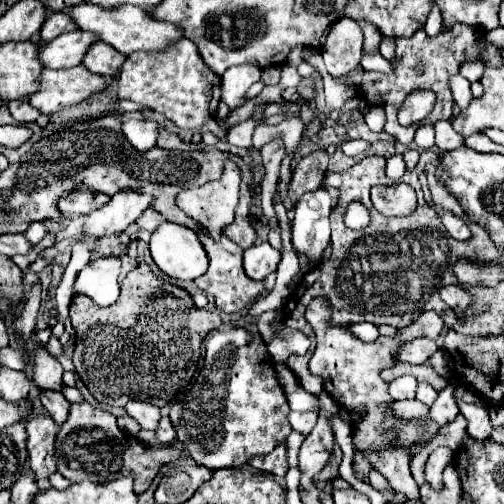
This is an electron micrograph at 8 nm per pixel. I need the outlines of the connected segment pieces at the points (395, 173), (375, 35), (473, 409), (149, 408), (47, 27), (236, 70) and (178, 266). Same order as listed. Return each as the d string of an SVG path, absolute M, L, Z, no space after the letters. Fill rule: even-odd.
M401 154L389 158L389 162L387 162L387 174L389 174L389 178L397 180L397 178L401 178L405 174L405 170L407 168L405 168L405 160L403 160Z
M357 20L357 24L361 26L363 36L365 36L363 48L365 50L377 50L379 48L379 40L381 40L381 32L377 32L377 28L373 28L373 24L363 24L363 20Z
M459 404L463 408L463 416L467 418L467 432L476 440L485 440L491 436L493 424L489 418L489 410L481 404Z
M133 400L133 402L129 402L125 408L127 408L127 414L129 414L131 418L135 418L143 428L147 428L147 430L157 428L157 422L159 422L159 418L161 418L157 406L147 404L147 402L141 402L141 400Z
M53 12L51 16L47 16L47 20L43 22L41 26L41 40L43 42L49 42L53 40L55 36L63 34L63 32L71 32L71 30L77 30L77 26L71 22L71 18L65 14L65 12Z
M243 64L243 66L233 66L229 68L223 76L221 76L223 84L221 84L221 100L235 110L237 106L241 106L245 100L245 92L251 88L251 84L261 80L261 70L255 64Z
M163 222L151 234L149 248L155 264L171 278L195 280L209 264L197 232L181 224Z

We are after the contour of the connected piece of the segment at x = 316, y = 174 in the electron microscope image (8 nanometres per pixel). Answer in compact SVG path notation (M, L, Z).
M320 149L308 154L297 162L289 186L289 196L285 198L285 208L293 208L293 204L309 190L317 190L323 186L323 178L327 172L328 152Z

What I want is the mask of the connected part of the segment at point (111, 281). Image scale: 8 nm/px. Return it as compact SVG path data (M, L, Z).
M119 258L91 260L75 278L73 294L85 294L101 306L111 306L119 298Z

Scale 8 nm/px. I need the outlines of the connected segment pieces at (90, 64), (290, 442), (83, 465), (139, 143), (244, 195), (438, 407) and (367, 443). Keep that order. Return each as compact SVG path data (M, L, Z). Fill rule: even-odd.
M97 40L95 44L91 44L89 52L85 52L81 64L85 64L95 74L113 76L113 74L117 74L121 70L125 58L127 58L125 54L121 54L115 48L111 48L109 44Z
M291 432L289 438L287 438L287 464L289 466L297 466L297 452L299 452L299 446L303 442L305 436L301 436L301 432Z
M87 400L79 404L71 404L69 418L63 422L63 426L57 432L55 440L55 452L57 452L57 472L63 474L69 482L83 482L83 480L95 480L95 482L109 482L117 476L133 476L135 492L141 494L149 488L151 480L159 472L163 464L169 464L181 456L179 450L173 448L149 448L141 446L135 438L129 438L115 422L115 416L107 410L95 408Z
M125 120L123 122L123 132L125 138L137 152L147 152L149 148L155 146L157 142L157 122L151 120Z
M233 156L233 160L239 164L241 172L243 172L243 182L241 182L241 198L239 198L239 208L235 210L235 222L231 226L225 226L225 236L229 236L229 240L233 240L239 248L249 248L255 244L257 234L255 228L251 226L251 202L253 202L253 166L243 162L243 158Z
M447 386L445 390L439 392L437 400L435 400L433 406L429 408L429 418L431 418L433 422L437 422L439 426L445 426L445 424L451 422L457 414L459 414L459 408L457 408L455 398L453 398L453 388Z
M317 298L309 304L305 318L317 334L317 346L309 362L309 370L317 376L323 376L325 392L331 394L341 406L363 412L363 416L353 424L355 446L359 450L377 452L377 454L371 454L369 460L387 478L391 488L395 492L405 494L409 502L421 502L419 486L409 472L411 454L405 452L405 448L401 448L401 442L417 442L425 430L423 430L423 424L417 424L413 420L399 420L393 414L389 414L387 404L391 402L391 396L387 392L387 382L383 382L379 374L383 368L389 368L391 364L397 362L397 354L405 342L411 342L417 336L427 336L435 340L443 328L443 320L435 312L423 312L415 322L401 328L397 336L393 338L379 336L375 342L361 342L347 328L329 326L331 306L323 298Z

